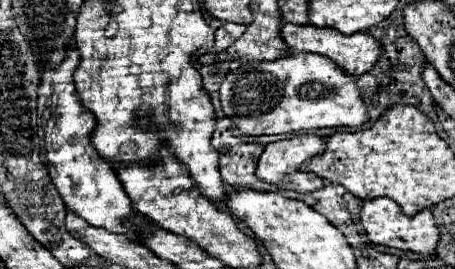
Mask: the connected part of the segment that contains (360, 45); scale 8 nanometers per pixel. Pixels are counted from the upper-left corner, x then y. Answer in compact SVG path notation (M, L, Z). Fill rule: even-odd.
M285 23L281 29L281 37L291 47L293 53L311 51L311 53L325 55L325 57L333 59L339 67L343 67L349 75L355 75L355 77L371 71L375 61L379 61L379 53L383 53L379 41L375 41L375 37L371 37L371 33L367 33L367 31L353 33L353 35L341 35L341 33L335 33L335 29L321 29L315 25Z

